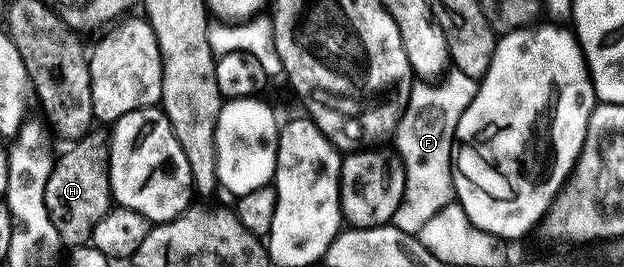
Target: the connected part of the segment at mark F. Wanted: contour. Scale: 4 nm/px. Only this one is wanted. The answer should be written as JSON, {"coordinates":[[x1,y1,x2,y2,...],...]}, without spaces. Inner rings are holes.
{"coordinates":[[454,69,446,74,444,81,445,85,427,81,412,84,410,97,404,107,404,116,409,117,409,125,406,124,395,135,395,149,406,169,406,185,391,223,404,235,417,235,426,222,454,198,453,149,457,147,457,125,476,96,478,82]]}

